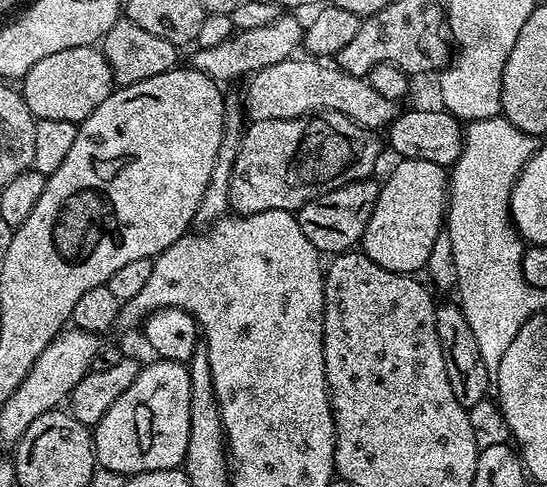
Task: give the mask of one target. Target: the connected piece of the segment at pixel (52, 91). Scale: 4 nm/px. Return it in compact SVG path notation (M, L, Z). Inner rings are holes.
M70 47L70 51L57 51L55 55L46 55L46 59L38 59L34 67L30 67L28 74L23 77L22 96L26 107L30 107L33 117L37 119L66 119L77 123L86 118L102 104L112 93L114 82L110 63L106 63L103 52L99 48Z

